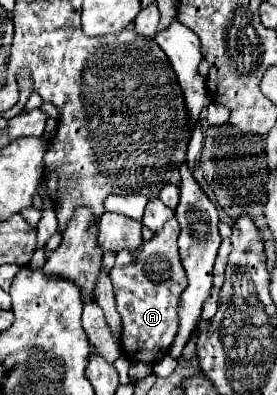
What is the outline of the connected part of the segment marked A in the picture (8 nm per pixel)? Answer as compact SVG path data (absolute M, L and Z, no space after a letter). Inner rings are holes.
M171 218L163 224L159 234L155 234L149 242L143 242L137 250L117 252L115 266L111 268L111 280L117 312L121 314L123 322L121 350L129 362L159 362L177 336L179 298L187 288L187 276L179 258L177 236L179 224L175 218Z

